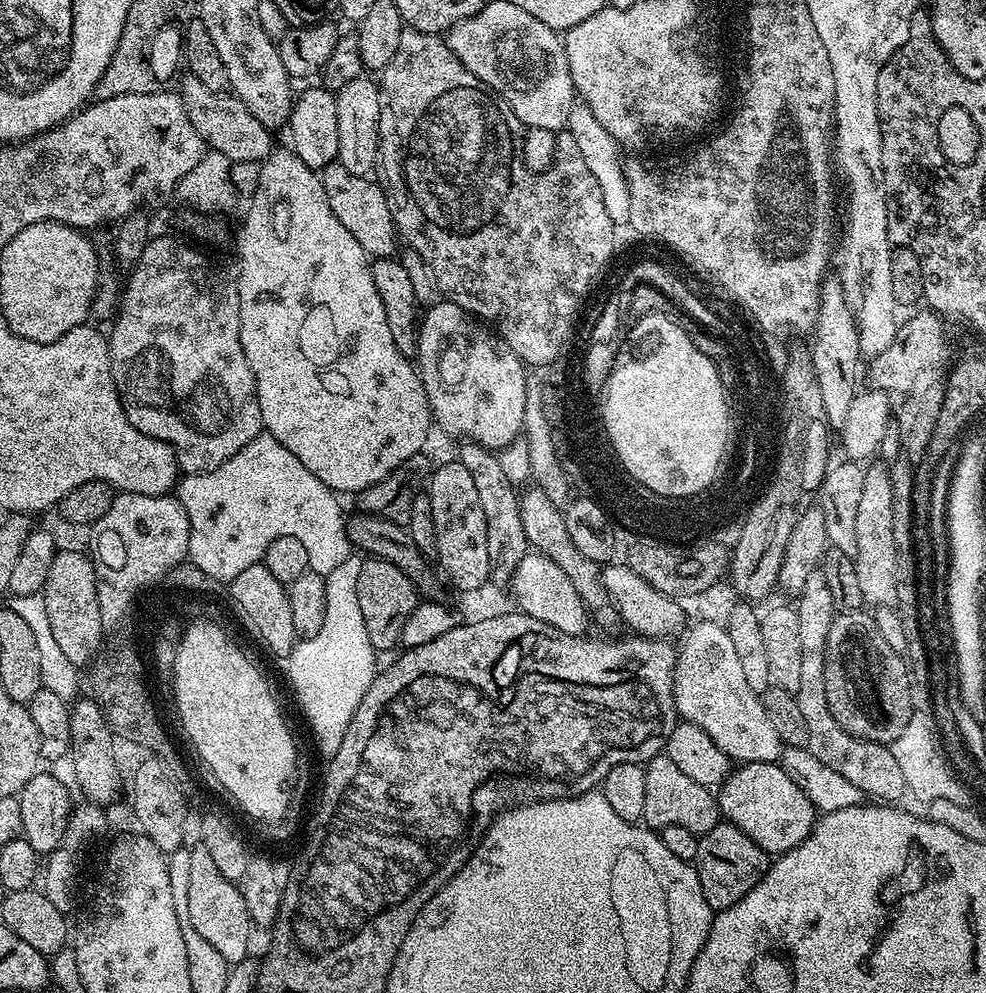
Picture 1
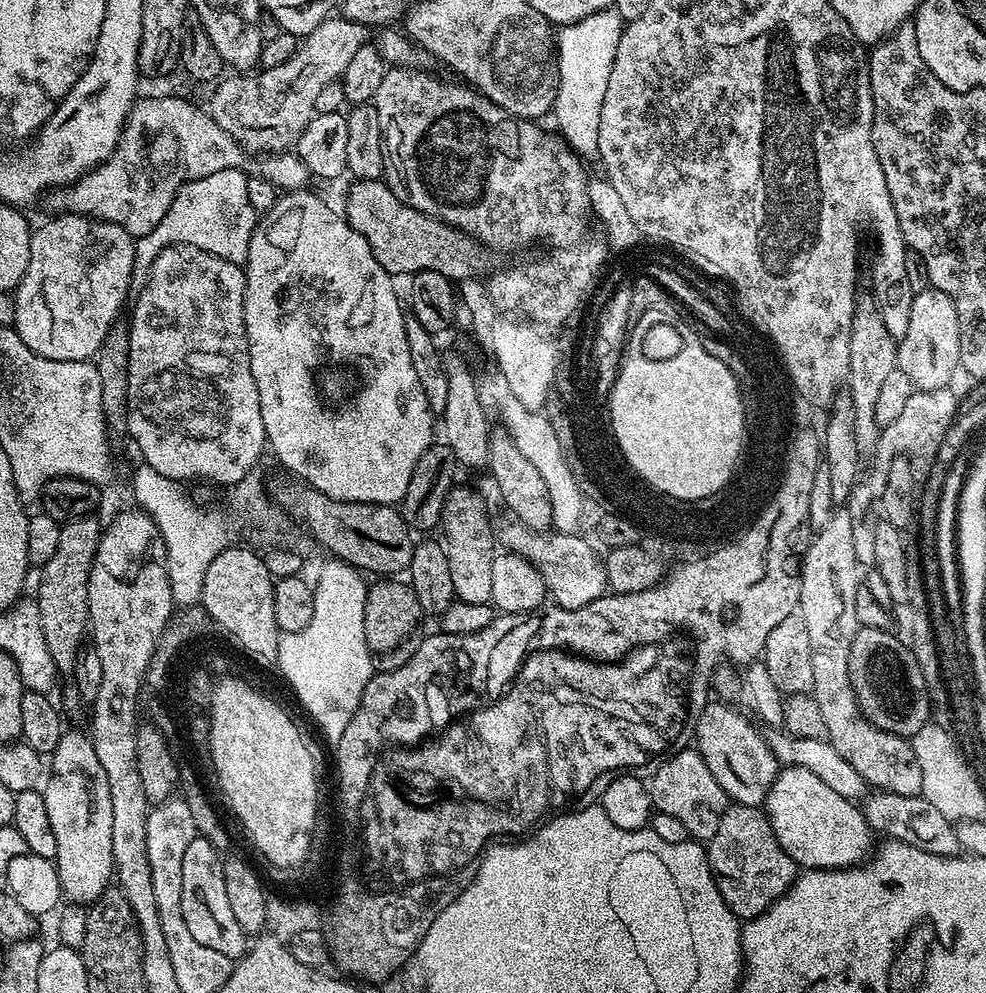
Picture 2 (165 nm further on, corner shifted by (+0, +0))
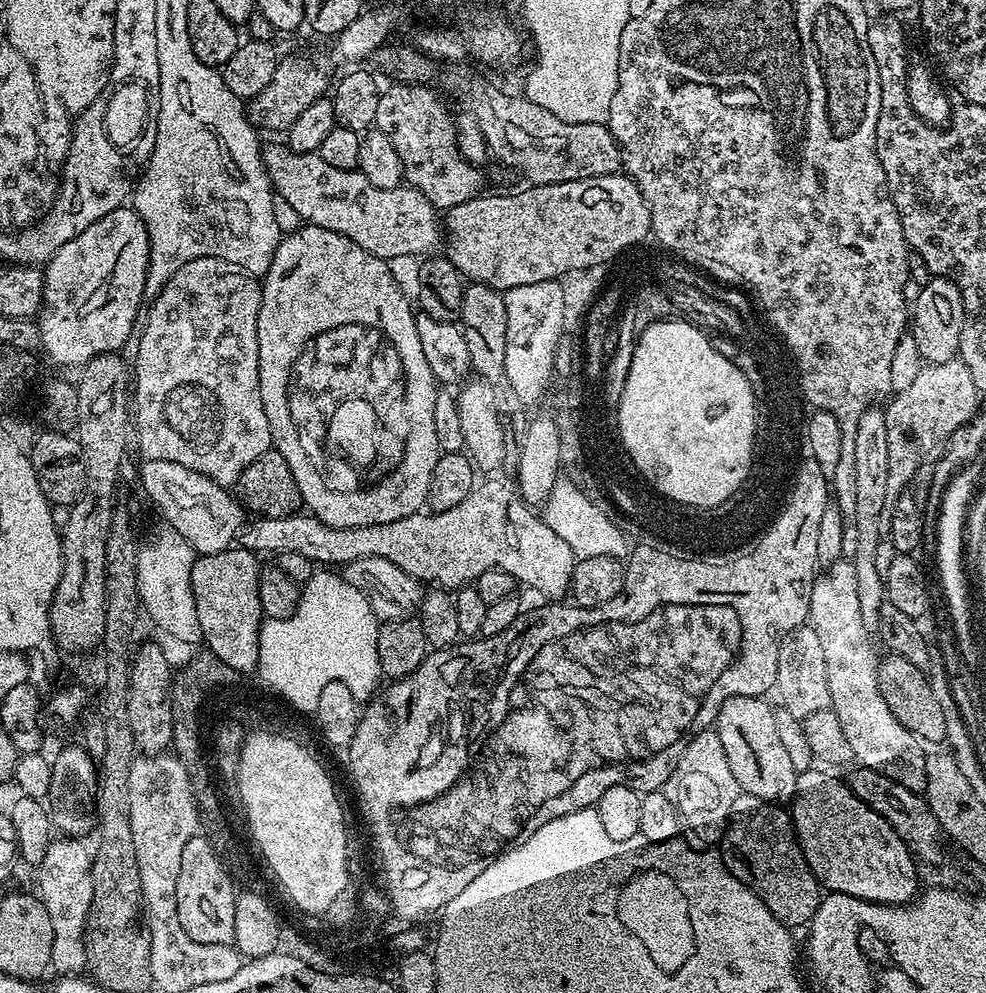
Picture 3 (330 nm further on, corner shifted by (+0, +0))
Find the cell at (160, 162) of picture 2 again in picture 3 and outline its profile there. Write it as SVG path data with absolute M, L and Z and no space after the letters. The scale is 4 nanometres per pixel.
M283 143L280 144L272 144L269 148L267 145L263 149L264 166L272 179L275 195L286 198L286 202L290 202L294 210L298 210L301 221L331 232L339 232L347 240L354 241L369 256L375 256L377 260L385 262L393 262L392 260L398 259L399 256L423 257L433 251L431 248L439 240L441 243L442 220L441 217L440 220L436 217L438 209L417 188L401 186L382 190L374 186L374 182L370 182L370 178L366 178L359 170L355 172L338 170L335 166L330 166L330 162L323 160L317 153L296 152Z

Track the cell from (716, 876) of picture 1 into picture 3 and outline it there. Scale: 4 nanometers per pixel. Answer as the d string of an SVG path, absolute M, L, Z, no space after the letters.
M740 792L734 798L734 806L730 806L730 818L724 837L718 845L718 855L724 862L724 869L734 874L738 882L746 885L756 899L766 906L766 910L770 910L770 914L774 914L774 918L778 918L778 922L785 924L789 930L796 930L799 924L807 925L811 921L822 899L822 885L802 854L796 837L796 827L792 824L787 807L771 800L763 800L749 792Z

